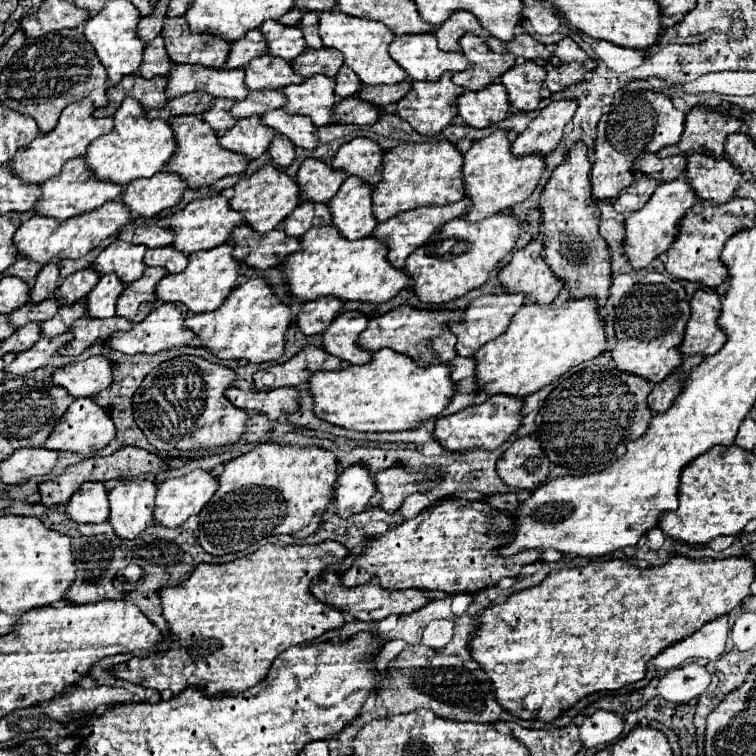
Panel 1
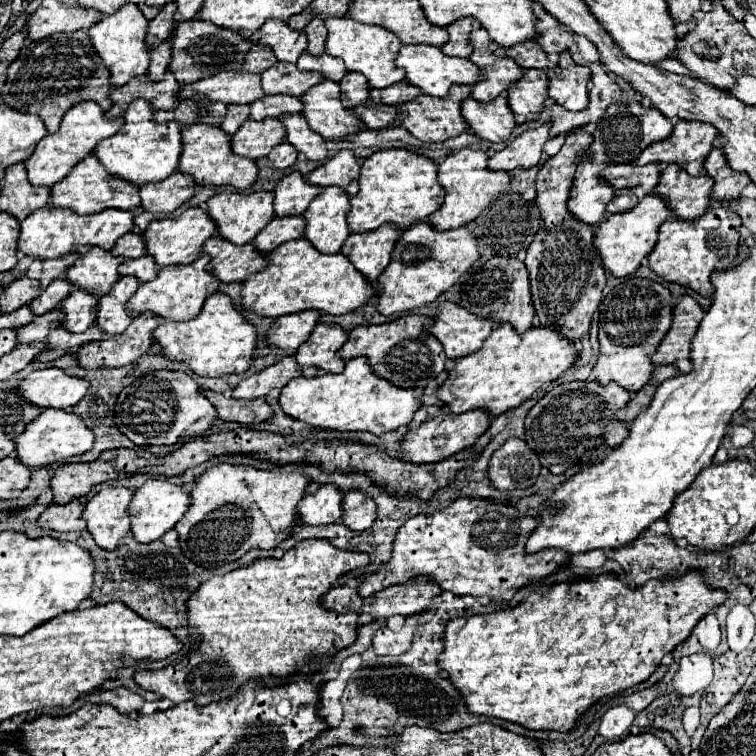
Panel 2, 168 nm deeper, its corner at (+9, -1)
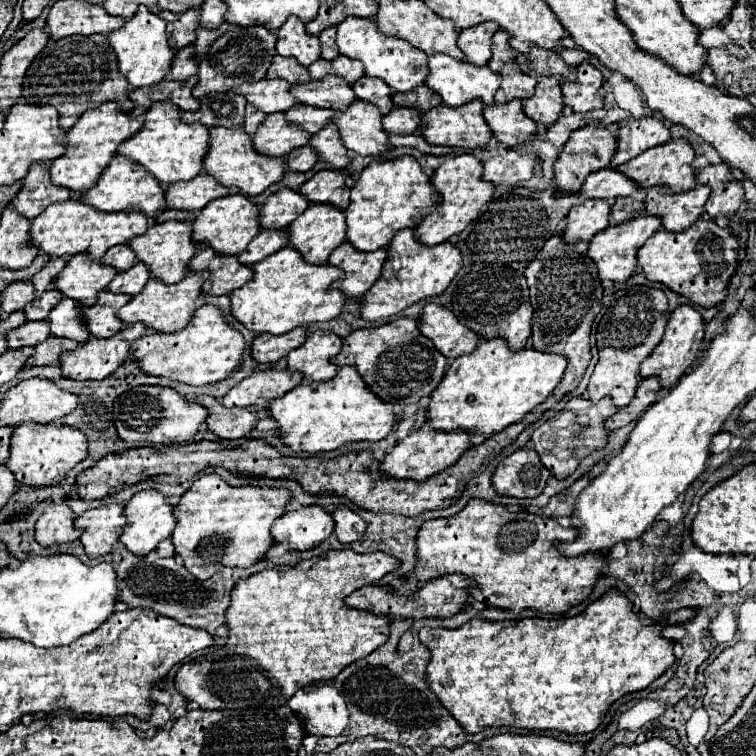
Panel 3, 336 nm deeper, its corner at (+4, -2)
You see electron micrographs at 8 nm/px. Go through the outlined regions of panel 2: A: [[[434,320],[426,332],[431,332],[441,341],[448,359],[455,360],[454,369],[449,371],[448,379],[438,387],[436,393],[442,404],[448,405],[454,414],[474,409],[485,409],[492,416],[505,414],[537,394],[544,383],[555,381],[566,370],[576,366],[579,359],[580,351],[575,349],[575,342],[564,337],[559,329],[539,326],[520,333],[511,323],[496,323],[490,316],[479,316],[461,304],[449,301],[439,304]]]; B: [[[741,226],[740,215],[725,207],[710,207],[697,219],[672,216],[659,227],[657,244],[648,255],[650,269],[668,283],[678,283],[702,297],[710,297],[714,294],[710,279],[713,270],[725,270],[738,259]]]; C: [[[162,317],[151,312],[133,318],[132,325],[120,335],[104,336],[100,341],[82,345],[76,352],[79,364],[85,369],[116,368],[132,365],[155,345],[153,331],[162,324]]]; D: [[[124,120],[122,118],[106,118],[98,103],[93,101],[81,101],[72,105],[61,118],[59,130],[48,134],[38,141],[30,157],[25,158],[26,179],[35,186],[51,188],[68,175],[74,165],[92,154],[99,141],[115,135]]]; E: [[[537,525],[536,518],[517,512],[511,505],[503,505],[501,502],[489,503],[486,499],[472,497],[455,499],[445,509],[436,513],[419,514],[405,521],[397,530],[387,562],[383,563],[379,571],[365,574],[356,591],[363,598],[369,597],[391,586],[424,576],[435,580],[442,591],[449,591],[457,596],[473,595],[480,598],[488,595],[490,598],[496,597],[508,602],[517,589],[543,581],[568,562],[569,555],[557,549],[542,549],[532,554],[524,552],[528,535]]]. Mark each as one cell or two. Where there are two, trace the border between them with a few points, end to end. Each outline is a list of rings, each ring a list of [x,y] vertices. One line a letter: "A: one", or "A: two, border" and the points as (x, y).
A: two, border (497, 323), (477, 350), (459, 356), (455, 360)
B: one
C: one
D: one
E: one

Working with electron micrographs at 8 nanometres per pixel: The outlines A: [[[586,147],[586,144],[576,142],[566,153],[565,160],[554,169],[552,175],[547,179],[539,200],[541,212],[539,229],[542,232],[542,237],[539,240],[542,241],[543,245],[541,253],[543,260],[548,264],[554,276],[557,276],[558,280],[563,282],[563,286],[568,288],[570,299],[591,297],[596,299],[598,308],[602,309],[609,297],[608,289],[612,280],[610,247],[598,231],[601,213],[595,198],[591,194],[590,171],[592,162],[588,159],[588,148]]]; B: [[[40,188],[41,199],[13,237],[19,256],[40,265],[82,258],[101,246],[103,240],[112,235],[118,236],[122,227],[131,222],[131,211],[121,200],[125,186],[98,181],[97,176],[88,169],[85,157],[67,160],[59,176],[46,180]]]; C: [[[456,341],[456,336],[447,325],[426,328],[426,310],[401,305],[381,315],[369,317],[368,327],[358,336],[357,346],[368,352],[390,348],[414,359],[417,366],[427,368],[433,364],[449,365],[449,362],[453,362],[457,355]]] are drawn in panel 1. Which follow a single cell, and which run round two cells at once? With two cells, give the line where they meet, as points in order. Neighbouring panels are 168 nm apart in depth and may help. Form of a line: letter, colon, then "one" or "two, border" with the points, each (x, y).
A: one
B: two, border (120, 199), (116, 198), (106, 201), (95, 209), (63, 220), (35, 212), (32, 213)
C: one

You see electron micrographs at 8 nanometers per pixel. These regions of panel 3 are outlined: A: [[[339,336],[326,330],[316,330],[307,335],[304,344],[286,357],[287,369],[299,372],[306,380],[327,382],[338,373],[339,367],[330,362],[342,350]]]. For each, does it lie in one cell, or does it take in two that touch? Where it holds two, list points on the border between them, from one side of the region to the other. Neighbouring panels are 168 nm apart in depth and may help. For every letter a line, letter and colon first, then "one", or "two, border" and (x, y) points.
A: one

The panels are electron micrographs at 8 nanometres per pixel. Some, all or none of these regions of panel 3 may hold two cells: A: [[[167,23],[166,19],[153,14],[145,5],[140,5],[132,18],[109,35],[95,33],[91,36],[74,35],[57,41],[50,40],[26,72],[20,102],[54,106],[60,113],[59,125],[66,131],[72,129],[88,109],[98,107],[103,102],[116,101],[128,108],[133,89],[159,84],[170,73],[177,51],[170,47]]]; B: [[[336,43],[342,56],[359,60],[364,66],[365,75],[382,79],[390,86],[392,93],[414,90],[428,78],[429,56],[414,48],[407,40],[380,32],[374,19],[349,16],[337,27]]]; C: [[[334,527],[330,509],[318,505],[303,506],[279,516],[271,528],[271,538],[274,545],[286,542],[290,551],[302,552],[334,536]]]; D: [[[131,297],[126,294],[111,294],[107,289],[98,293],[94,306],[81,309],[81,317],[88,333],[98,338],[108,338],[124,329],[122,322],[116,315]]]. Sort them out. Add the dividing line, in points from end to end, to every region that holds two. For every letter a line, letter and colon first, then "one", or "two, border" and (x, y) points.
A: two, border (107, 35), (108, 42), (116, 55), (119, 71), (132, 89)
B: one
C: one
D: one

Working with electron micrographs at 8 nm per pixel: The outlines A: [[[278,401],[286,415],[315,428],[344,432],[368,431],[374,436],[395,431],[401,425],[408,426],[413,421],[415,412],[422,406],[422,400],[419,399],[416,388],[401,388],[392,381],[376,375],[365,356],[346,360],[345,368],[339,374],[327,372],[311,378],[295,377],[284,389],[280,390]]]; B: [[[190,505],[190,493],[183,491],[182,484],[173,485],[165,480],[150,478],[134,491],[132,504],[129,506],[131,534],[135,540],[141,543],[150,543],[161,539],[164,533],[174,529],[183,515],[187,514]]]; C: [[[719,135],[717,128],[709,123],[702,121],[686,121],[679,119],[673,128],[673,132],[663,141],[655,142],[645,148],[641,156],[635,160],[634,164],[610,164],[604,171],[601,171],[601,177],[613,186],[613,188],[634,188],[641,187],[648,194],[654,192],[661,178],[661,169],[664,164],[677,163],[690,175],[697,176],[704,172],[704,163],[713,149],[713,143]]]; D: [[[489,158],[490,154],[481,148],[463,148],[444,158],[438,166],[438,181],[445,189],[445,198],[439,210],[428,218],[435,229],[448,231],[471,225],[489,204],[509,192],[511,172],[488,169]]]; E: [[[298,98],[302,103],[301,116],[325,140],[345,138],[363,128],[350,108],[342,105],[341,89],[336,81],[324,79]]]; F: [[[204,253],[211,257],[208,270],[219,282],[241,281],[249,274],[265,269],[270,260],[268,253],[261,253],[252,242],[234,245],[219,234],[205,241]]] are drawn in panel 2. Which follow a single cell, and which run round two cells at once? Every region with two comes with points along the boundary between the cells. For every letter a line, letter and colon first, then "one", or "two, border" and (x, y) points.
A: one
B: one
C: two, border (634, 164), (641, 165), (649, 162), (661, 162), (663, 164)
D: one
E: one
F: one

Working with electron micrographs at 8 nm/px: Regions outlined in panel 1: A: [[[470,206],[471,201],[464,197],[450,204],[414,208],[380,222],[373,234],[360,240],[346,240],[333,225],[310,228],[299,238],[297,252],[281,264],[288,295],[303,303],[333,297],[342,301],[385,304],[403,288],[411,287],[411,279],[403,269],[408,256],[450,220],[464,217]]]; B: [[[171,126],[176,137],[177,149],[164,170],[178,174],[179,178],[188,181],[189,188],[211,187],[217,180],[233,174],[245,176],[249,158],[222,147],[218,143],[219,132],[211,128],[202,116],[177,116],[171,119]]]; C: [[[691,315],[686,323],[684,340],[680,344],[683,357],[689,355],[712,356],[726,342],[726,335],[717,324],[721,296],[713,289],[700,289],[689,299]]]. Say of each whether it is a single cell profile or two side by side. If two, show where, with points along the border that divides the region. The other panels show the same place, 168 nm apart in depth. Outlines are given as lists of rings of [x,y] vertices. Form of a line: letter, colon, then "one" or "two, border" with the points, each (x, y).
A: two, border (371, 234), (374, 238), (379, 239), (387, 248), (386, 258), (396, 268), (402, 269)
B: one
C: one

